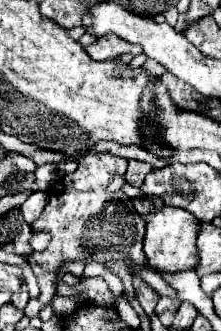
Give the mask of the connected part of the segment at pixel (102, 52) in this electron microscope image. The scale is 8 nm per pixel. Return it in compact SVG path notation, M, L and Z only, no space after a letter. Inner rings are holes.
M112 33L96 39L92 45L86 47L86 53L94 59L94 61L104 61L104 59L112 59L112 57L120 57L124 53L132 53L138 55L142 49L138 45L132 45Z

